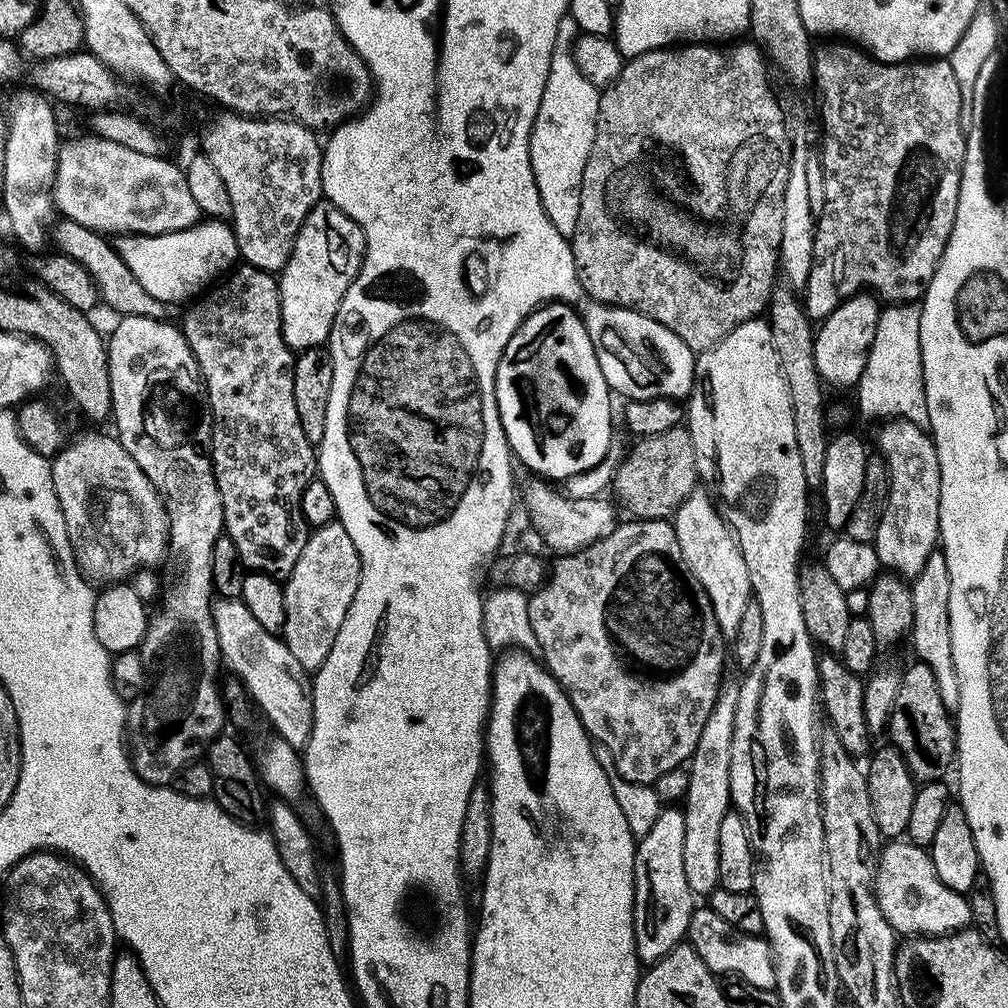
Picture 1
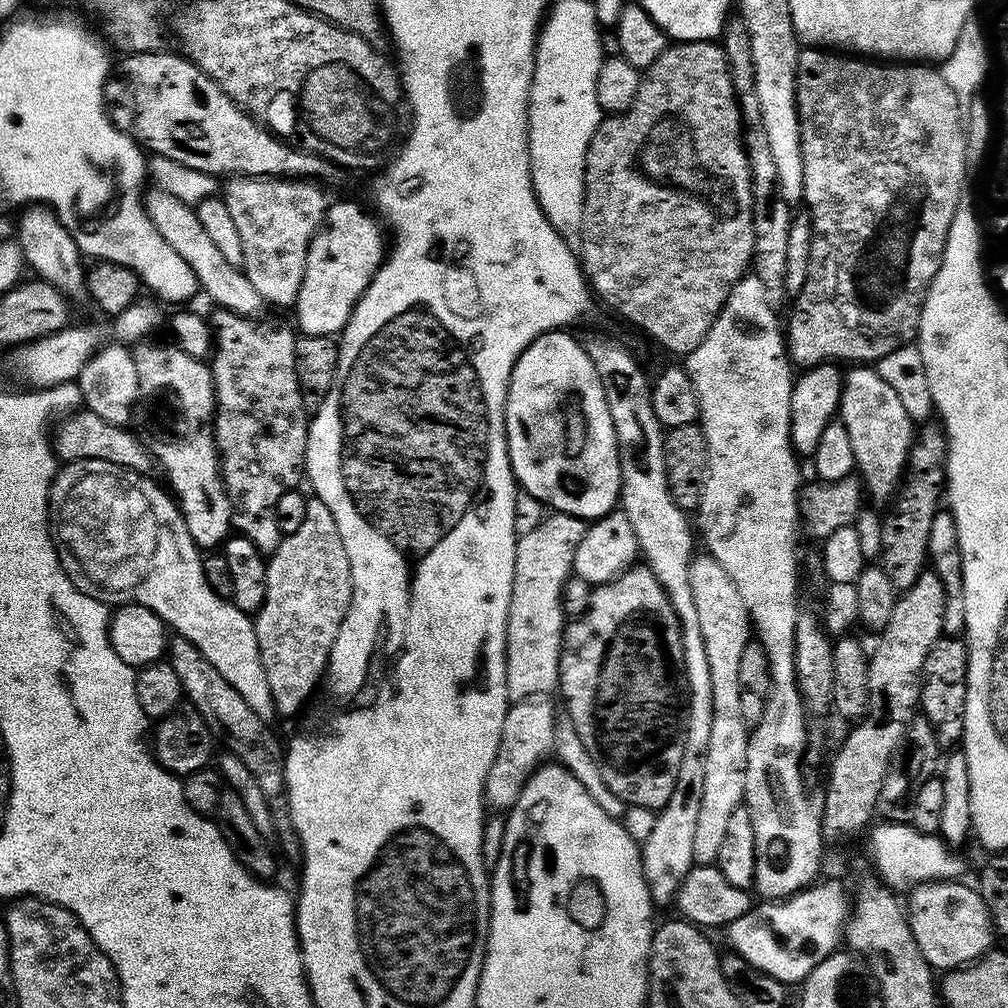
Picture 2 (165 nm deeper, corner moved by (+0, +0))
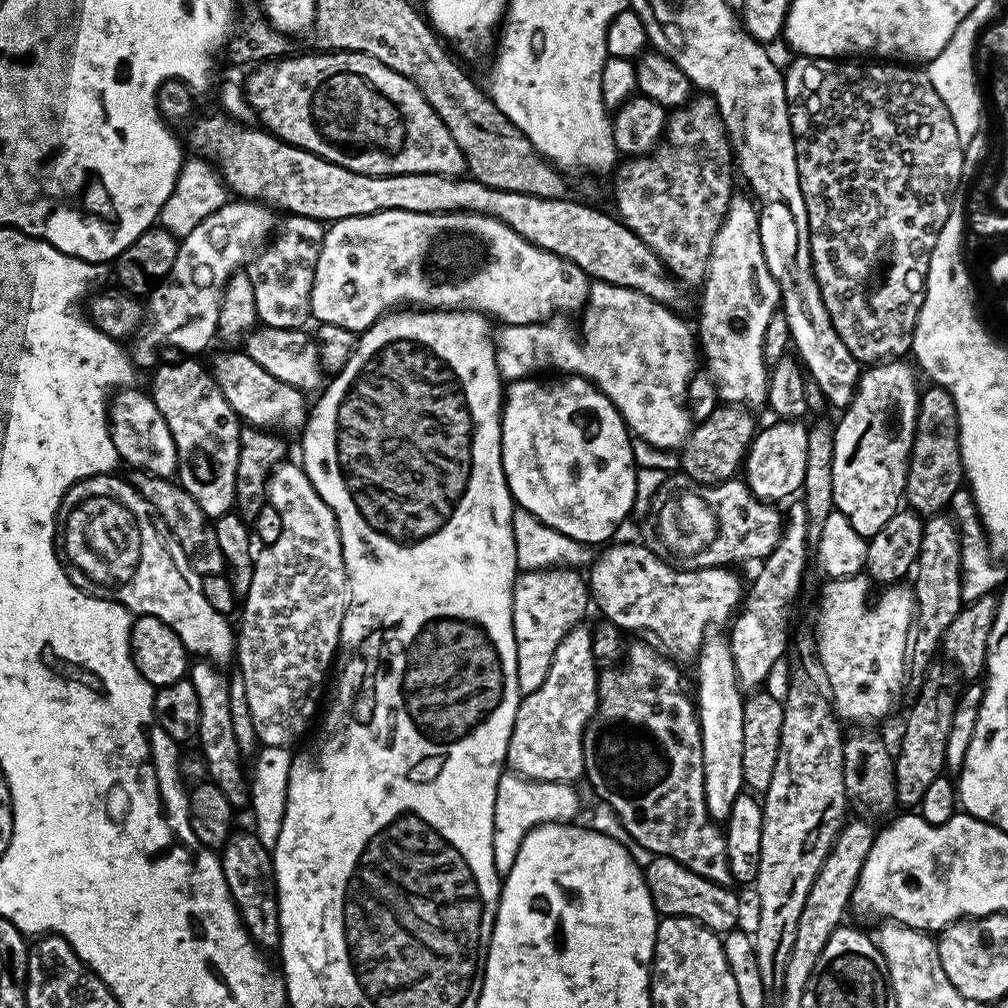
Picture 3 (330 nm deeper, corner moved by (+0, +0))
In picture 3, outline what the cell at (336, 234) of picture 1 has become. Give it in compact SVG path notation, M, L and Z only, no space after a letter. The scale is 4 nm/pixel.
M386 210L378 214L370 214L369 216L355 216L354 218L342 218L341 220L333 220L327 225L324 241L322 242L322 250L318 254L318 266L314 270L314 286L312 287L312 314L311 319L320 324L333 324L334 326L346 326L346 330L354 333L362 333L375 322L378 318L382 318L386 313L399 309L401 306L415 306L420 310L467 310L470 312L482 312L485 316L493 321L500 320L501 325L505 324L539 324L543 321L553 319L557 314L568 314L564 312L579 313L584 305L588 303L588 290L590 287L590 278L578 266L574 266L574 262L570 262L566 258L558 258L558 254L550 254L546 250L542 250L538 246L534 246L530 242L526 242L526 238L522 238L514 230L494 216L488 216L485 212L435 212L434 214L418 214L410 210Z

